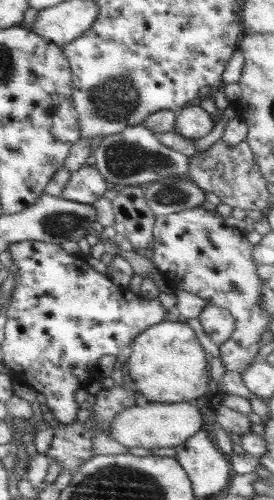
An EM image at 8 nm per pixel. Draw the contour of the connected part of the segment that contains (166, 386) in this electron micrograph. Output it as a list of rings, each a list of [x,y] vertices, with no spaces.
[[[170,321],[146,327],[146,331],[134,339],[126,367],[132,387],[146,403],[196,403],[206,393],[206,383],[210,379],[204,351],[190,325]]]

